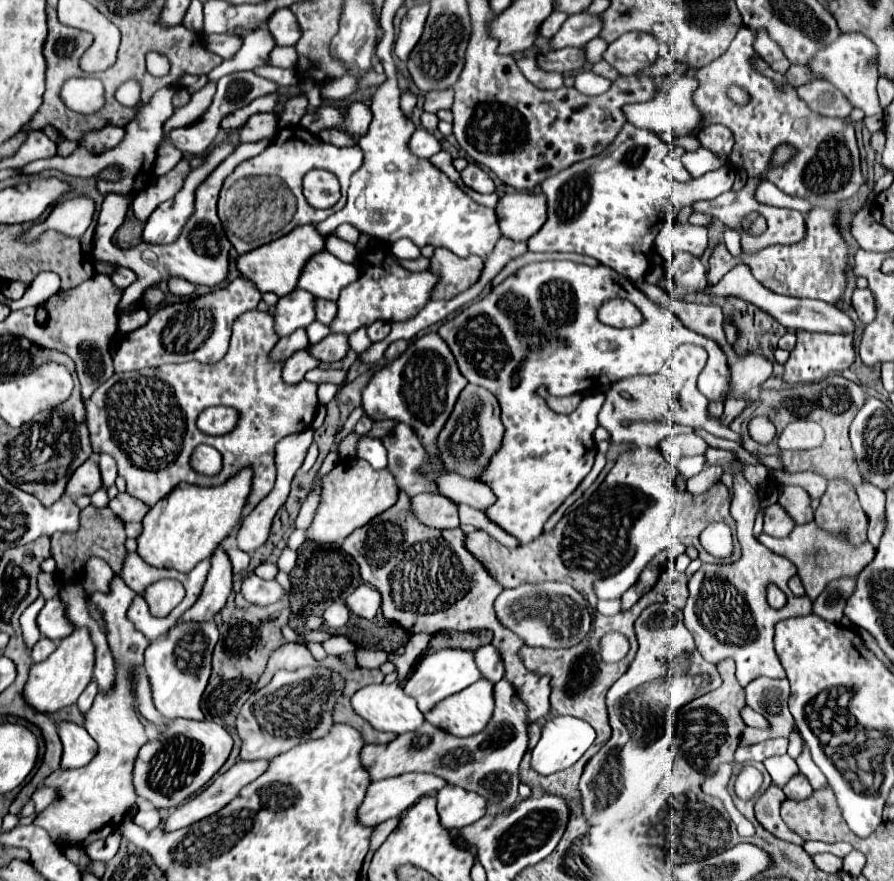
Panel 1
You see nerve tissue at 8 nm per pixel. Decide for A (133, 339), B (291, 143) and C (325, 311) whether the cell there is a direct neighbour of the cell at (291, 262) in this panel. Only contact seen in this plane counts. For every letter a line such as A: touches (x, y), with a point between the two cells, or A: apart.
A: touches (252, 284)
B: touches (276, 238)
C: apart

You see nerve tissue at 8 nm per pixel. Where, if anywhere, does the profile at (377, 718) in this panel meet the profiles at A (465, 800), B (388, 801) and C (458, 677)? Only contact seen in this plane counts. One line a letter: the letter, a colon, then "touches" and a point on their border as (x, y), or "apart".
A: apart
B: apart
C: touches (414, 699)

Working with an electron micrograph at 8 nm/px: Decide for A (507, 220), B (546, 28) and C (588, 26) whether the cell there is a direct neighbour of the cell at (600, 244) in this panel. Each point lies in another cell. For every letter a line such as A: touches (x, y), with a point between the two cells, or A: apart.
A: touches (546, 214)
B: apart
C: apart

